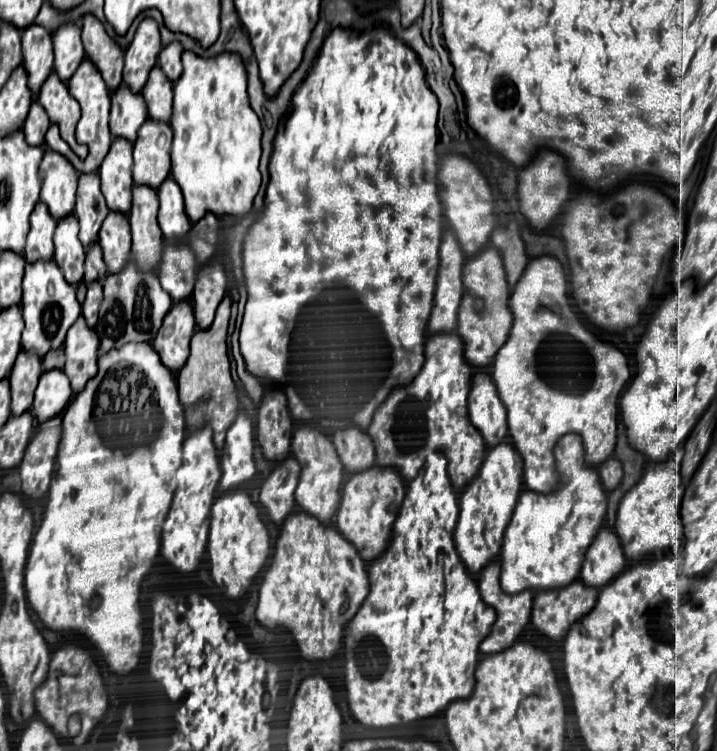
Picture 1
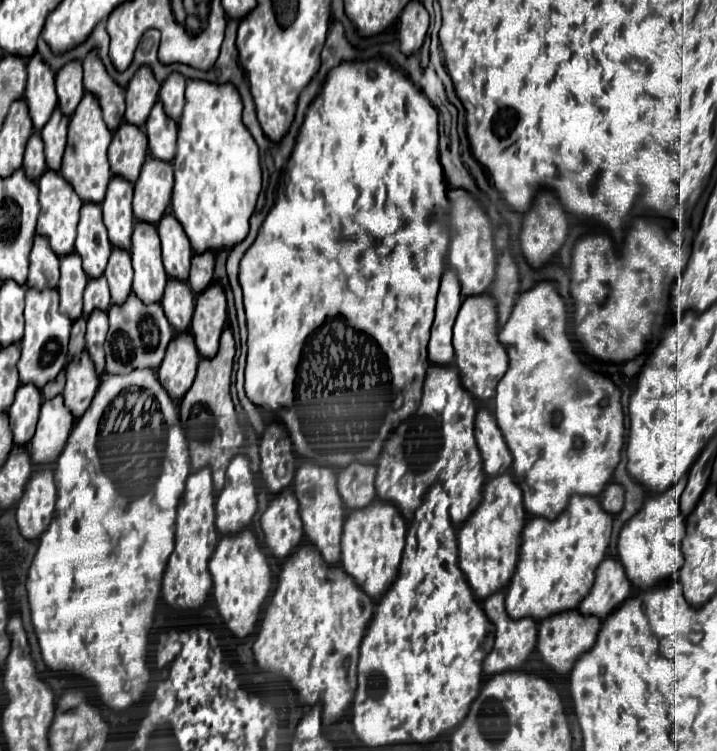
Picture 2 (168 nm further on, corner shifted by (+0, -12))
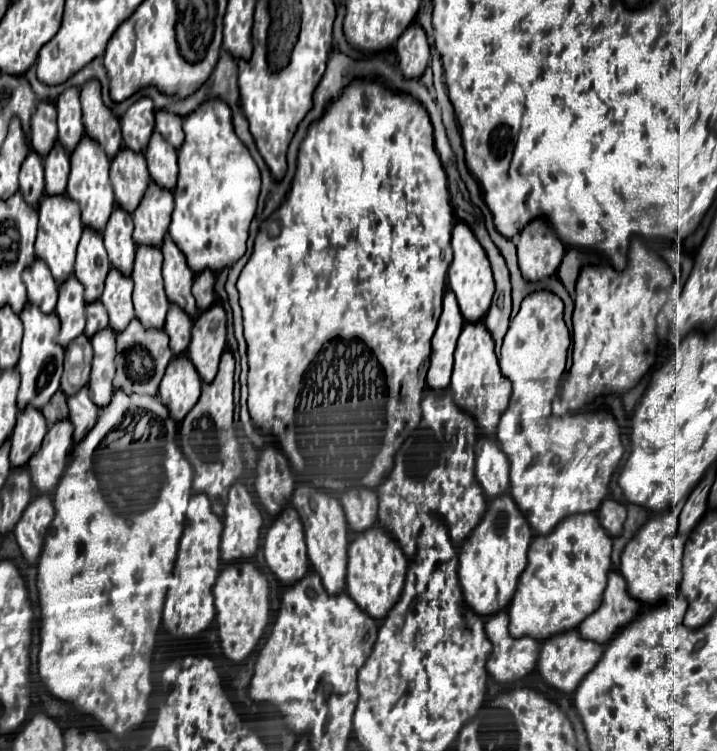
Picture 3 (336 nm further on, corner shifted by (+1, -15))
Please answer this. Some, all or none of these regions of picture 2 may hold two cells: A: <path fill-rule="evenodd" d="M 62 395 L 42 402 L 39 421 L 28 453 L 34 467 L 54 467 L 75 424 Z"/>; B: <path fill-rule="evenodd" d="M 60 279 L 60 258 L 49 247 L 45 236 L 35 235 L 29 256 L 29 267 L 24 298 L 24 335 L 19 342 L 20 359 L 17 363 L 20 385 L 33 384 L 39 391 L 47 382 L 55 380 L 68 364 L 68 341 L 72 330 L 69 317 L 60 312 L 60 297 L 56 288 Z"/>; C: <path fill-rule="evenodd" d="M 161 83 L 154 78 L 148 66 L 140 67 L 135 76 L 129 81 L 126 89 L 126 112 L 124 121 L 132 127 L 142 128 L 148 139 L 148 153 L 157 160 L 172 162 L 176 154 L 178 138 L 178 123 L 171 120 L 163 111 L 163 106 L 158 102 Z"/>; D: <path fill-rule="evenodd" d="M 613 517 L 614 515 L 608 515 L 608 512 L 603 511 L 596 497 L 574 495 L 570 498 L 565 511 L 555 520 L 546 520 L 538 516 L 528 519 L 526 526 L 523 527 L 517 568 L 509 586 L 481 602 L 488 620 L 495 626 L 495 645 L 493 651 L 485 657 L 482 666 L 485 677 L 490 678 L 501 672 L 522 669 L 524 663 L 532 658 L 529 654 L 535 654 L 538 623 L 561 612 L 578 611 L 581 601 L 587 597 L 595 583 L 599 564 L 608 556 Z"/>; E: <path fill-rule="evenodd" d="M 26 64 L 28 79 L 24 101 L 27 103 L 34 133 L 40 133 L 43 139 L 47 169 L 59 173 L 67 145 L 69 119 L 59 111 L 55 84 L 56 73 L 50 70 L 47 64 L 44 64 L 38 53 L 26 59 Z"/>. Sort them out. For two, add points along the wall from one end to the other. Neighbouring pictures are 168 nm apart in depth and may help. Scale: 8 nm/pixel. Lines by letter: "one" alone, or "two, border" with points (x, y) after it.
A: one
B: two, border (28, 288), (43, 289), (48, 287), (55, 289)
C: two, border (157, 100), (150, 110), (143, 127)
D: two, border (504, 591), (504, 608), (511, 617), (514, 619), (531, 617), (538, 622)
E: two, border (58, 107), (44, 124), (40, 133)

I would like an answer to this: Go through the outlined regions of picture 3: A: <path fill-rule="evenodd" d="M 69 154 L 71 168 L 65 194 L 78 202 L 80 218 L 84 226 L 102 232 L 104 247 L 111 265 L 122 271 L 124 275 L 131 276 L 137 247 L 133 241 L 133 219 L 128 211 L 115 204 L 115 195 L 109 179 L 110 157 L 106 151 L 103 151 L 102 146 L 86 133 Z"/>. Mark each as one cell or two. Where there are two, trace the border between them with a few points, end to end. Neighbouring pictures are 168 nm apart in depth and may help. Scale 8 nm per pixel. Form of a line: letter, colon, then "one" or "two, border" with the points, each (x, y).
A: two, border (115, 204), (103, 226), (102, 232)

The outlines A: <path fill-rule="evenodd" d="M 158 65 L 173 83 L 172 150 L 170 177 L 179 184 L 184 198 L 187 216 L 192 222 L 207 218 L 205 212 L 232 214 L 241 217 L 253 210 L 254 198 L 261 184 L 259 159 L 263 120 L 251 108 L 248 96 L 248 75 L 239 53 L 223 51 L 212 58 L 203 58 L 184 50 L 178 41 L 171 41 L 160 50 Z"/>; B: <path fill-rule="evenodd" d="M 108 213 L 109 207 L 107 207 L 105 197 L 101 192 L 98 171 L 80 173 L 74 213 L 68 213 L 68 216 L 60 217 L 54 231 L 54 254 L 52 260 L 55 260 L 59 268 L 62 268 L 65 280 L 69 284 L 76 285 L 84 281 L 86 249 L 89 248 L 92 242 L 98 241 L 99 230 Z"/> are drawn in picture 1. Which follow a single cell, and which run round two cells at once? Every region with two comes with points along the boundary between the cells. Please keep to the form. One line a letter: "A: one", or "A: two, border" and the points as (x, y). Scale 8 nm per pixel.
A: two, border (184, 50), (180, 55), (182, 70), (174, 83)
B: two, border (74, 213), (79, 225), (78, 240), (85, 249)

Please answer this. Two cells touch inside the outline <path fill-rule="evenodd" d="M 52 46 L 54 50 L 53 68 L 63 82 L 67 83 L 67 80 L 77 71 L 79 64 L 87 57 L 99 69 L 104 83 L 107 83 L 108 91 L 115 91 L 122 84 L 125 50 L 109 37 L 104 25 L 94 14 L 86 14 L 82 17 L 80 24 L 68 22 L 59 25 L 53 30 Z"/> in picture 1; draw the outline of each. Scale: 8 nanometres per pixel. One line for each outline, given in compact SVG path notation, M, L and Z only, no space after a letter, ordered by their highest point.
M86 14L79 25L86 57L99 69L108 91L115 91L122 84L125 50L109 37L94 14Z
M63 23L53 30L52 46L54 50L54 71L59 78L67 80L77 71L77 67L86 58L82 44L82 29L78 23Z

